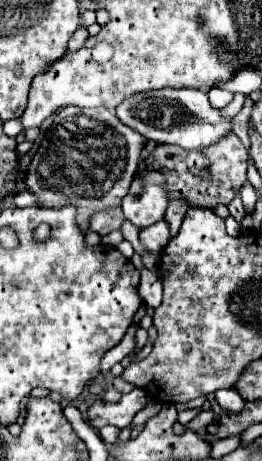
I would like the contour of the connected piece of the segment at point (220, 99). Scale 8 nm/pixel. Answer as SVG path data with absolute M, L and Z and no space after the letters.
M211 89L211 91L209 91L209 101L211 101L217 109L223 109L231 99L233 99L233 93L229 93L229 91L223 91L223 89Z

